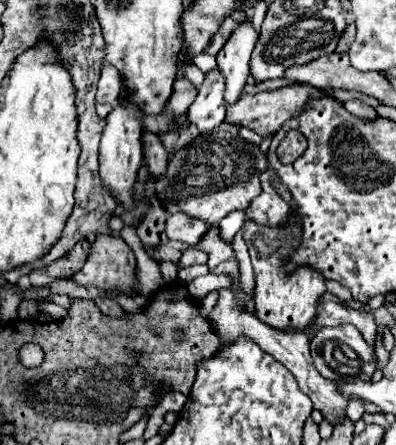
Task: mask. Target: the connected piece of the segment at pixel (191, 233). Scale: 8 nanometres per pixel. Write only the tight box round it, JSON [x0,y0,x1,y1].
[166,213,210,247]

